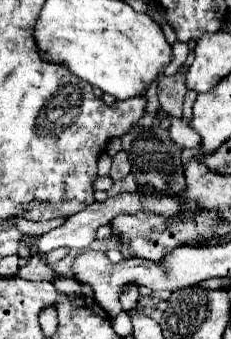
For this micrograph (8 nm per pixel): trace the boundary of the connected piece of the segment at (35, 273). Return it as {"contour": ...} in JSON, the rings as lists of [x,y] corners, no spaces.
{"contour":[[[30,255],[28,263],[18,269],[16,277],[20,279],[30,279],[30,281],[54,281],[58,275],[36,255]]]}

